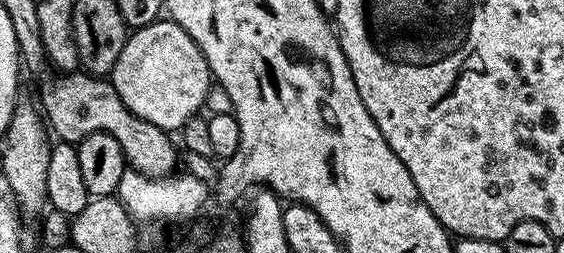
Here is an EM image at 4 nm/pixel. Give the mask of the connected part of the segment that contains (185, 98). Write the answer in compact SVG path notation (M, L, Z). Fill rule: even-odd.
M161 17L156 22L145 27L135 28L129 34L126 45L114 65L110 81L122 97L122 101L135 115L140 115L142 121L150 121L150 125L158 125L158 129L169 133L176 133L183 129L192 118L201 114L200 106L208 99L208 90L214 87L212 71L208 68L206 57L198 45L170 18Z

